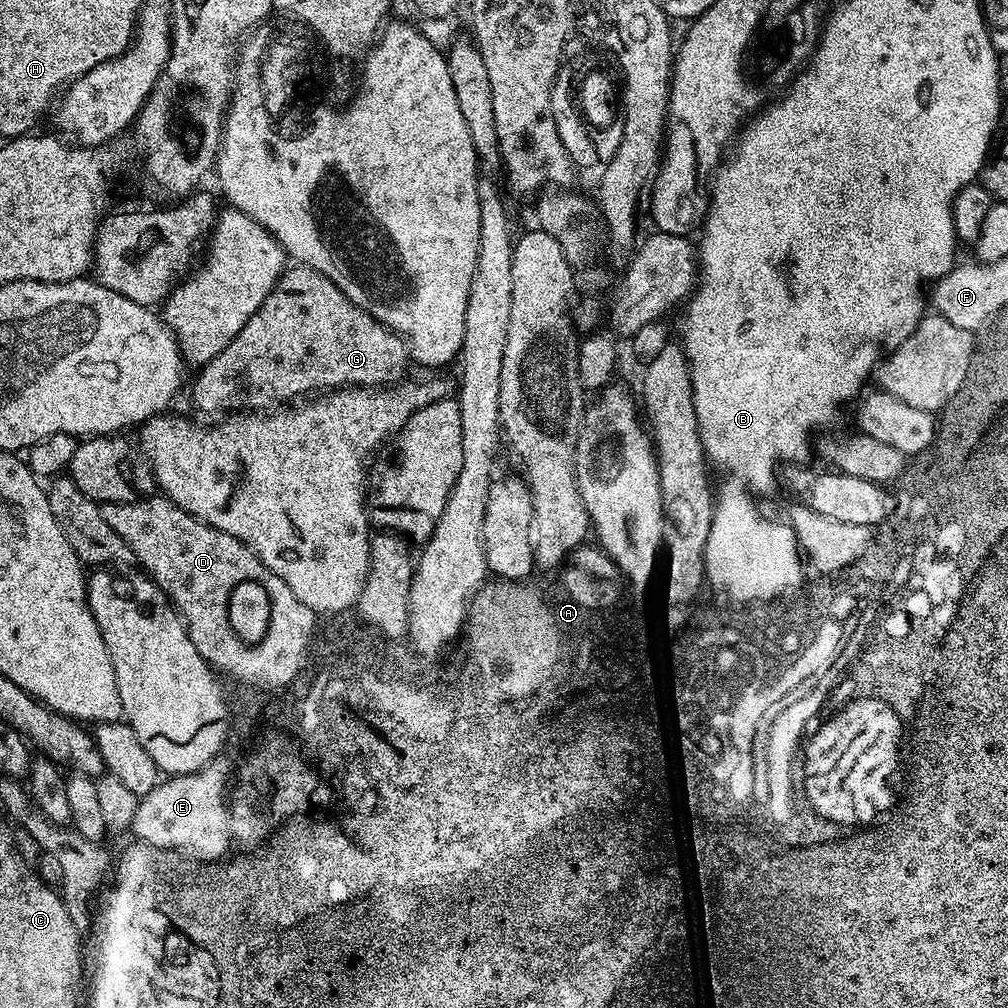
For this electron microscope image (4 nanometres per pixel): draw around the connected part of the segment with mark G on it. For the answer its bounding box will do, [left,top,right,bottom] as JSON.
[192,266,410,417]

